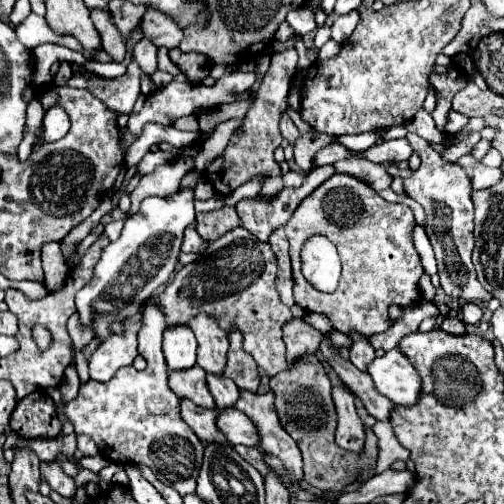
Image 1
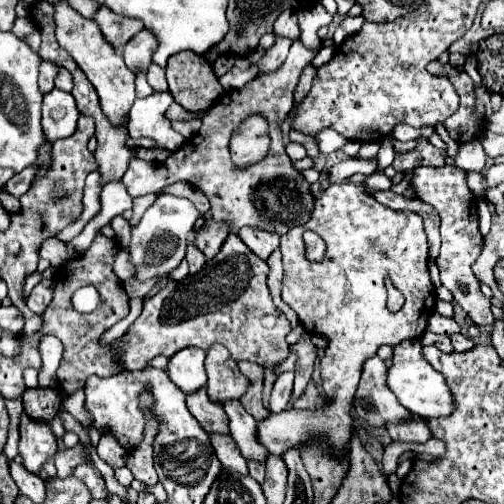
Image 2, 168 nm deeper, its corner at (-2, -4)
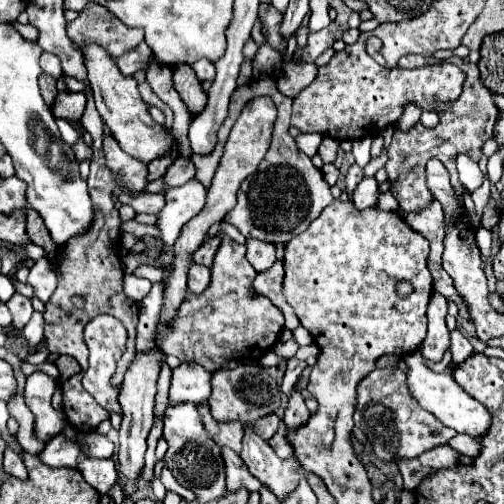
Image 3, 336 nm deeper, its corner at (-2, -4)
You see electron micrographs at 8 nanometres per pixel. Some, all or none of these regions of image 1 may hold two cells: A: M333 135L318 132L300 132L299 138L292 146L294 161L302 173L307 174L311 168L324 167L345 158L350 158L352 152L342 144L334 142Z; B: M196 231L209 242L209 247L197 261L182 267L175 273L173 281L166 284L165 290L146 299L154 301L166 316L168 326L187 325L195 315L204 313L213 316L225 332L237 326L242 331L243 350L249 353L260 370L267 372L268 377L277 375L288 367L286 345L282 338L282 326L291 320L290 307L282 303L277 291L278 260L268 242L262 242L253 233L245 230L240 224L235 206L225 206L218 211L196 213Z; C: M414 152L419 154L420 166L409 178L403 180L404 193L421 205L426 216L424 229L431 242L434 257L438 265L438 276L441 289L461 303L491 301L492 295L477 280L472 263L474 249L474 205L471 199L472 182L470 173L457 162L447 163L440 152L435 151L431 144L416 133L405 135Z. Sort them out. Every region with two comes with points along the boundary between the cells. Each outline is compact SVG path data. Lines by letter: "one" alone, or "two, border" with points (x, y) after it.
A: two, border (333, 142), (325, 144), (312, 156), (312, 164), (314, 166)
B: two, border (240, 224), (219, 238), (209, 242)
C: one

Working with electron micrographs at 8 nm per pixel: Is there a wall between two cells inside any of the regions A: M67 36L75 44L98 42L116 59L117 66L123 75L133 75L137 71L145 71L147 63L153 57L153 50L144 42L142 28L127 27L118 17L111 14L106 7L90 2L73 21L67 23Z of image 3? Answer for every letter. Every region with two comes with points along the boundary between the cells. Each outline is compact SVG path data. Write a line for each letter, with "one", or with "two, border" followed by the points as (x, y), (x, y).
A: two, border (143, 42), (132, 46), (116, 60)

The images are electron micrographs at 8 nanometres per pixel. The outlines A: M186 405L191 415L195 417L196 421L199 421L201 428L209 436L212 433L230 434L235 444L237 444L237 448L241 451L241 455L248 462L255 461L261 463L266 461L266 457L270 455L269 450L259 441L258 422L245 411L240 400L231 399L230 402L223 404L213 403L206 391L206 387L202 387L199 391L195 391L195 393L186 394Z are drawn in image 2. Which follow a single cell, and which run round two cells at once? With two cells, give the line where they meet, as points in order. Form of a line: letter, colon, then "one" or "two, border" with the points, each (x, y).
A: two, border (222, 404), (222, 409), (228, 419), (230, 433)

